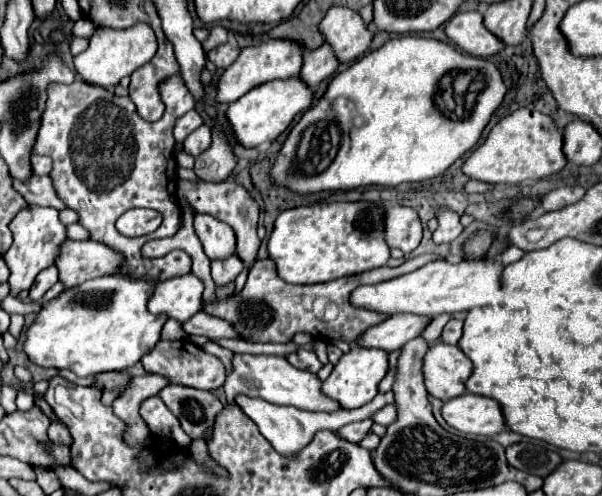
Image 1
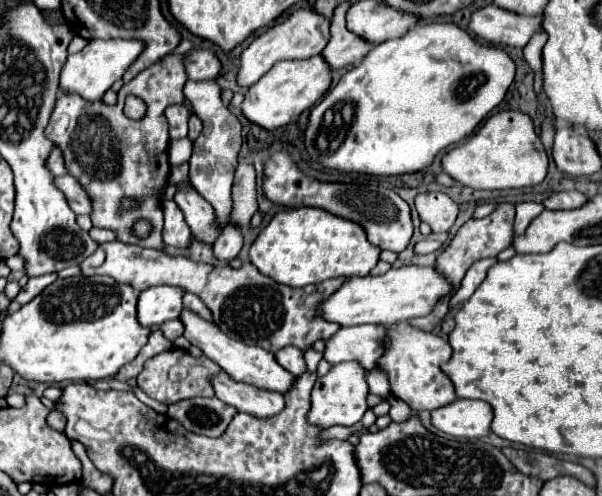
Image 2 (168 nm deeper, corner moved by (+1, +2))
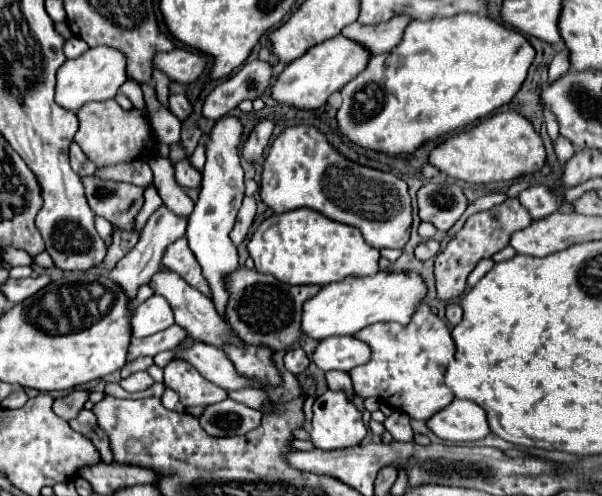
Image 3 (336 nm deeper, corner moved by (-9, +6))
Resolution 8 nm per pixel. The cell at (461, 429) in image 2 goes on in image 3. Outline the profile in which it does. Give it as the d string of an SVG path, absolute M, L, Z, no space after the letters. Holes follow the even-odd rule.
M452 400L428 420L428 426L440 440L454 444L474 442L490 434L484 410L471 400Z

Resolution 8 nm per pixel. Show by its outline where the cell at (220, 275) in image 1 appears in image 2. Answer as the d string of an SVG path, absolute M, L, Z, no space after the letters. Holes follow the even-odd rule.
M228 224L226 230L222 230L214 242L214 254L220 262L228 262L238 256L240 248L242 248L242 230L236 224Z

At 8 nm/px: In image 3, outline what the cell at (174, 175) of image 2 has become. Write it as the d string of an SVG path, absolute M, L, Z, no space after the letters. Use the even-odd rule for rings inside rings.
M199 144L196 147L193 154L189 157L189 161L196 170L202 172L204 164L206 162L206 148L203 144Z

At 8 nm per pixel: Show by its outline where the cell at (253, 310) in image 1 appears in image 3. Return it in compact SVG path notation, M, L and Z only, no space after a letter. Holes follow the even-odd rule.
M238 266L238 270L230 272L226 278L226 320L232 330L252 346L266 346L274 352L288 350L294 342L304 338L300 320L302 306L306 300L314 298L320 292L320 286L290 286L278 282L270 274L262 274L256 268Z

